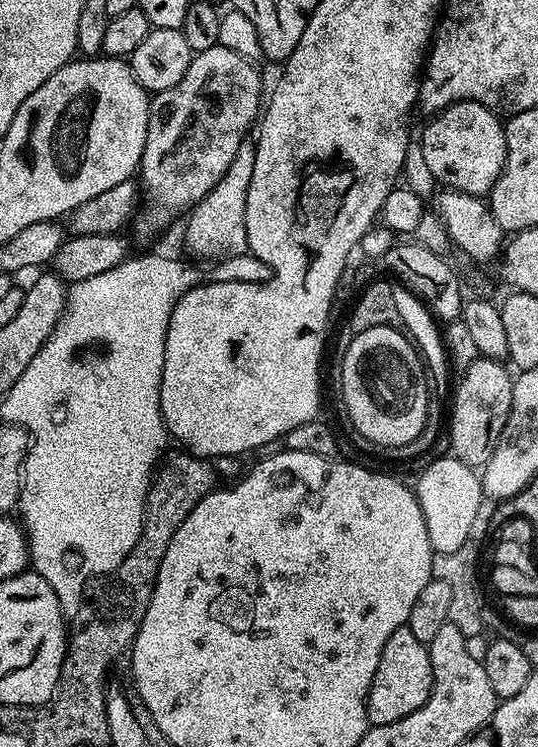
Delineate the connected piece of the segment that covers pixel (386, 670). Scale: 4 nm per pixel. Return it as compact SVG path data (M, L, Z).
M408 627L394 630L386 646L382 646L382 658L378 658L378 670L368 695L368 723L389 724L414 714L426 702L432 689L432 667L427 644L418 642Z

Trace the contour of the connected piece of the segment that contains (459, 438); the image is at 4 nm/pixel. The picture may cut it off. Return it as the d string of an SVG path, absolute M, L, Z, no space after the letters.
M477 358L469 368L463 369L464 381L457 386L456 393L454 388L450 396L451 455L475 469L483 466L490 458L490 454L494 454L502 430L506 426L506 418L510 414L514 376L507 367L504 367L501 361Z

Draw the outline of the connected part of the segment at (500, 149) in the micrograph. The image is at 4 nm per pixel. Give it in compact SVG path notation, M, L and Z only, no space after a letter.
M460 100L449 108L443 108L429 120L432 121L418 136L418 143L437 185L447 186L454 192L487 197L502 174L508 153L501 117L478 102Z

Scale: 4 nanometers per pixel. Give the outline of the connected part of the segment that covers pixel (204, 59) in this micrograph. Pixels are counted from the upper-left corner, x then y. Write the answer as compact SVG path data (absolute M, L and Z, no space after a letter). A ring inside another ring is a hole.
M219 46L210 50L202 50L193 55L190 66L186 70L186 74L182 78L182 82L178 82L174 86L170 86L170 90L162 90L155 93L151 97L148 106L148 129L146 130L146 146L142 150L142 158L138 169L138 184L142 189L142 203L139 205L138 211L130 221L130 228L133 228L138 235L144 240L152 240L159 234L163 228L168 228L172 224L175 216L183 217L185 213L191 210L200 200L206 198L218 181L226 174L230 168L231 162L238 151L239 144L249 137L248 130L257 123L258 117L262 112L262 96L260 100L260 72L253 61L242 58L238 54L234 54L234 50L226 50Z

